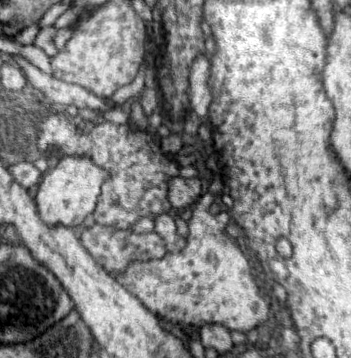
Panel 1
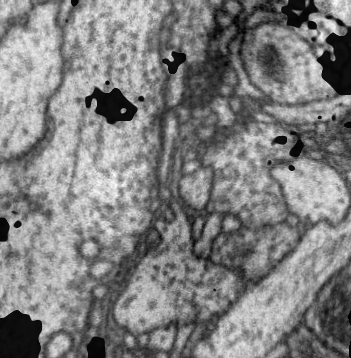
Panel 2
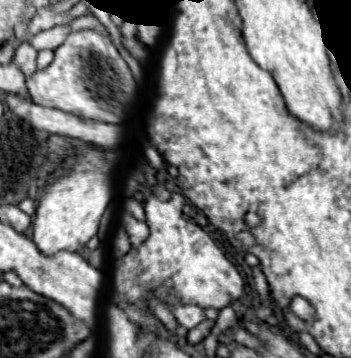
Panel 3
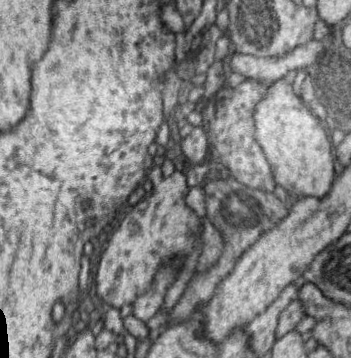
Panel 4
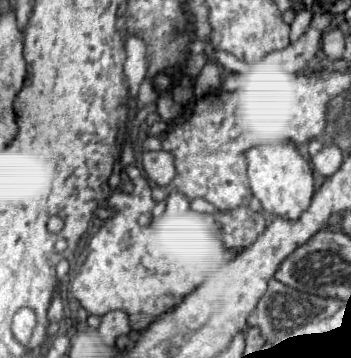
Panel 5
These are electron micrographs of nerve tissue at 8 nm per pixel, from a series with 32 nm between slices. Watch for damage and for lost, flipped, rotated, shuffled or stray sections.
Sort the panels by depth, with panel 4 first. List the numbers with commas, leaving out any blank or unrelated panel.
4, 3, 2, 1, 5

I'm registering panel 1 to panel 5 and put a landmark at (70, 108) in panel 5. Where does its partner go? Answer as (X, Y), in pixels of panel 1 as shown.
(274, 124)

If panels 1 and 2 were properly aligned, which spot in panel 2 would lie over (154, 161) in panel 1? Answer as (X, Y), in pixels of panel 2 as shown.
(223, 149)

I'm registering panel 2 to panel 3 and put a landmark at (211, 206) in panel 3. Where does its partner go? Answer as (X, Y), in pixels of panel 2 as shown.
(132, 232)

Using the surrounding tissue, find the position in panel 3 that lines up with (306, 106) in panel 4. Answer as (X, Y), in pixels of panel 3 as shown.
(58, 172)

